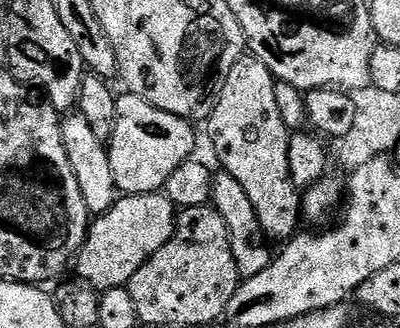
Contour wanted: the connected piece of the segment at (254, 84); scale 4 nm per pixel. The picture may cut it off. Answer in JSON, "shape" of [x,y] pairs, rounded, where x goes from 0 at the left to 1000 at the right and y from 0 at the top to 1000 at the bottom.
{"shape":[[[628,168],[600,174],[595,192],[575,204],[575,229],[565,229],[565,253],[535,338],[515,363],[515,384],[520,418],[540,451],[540,479],[560,500],[553,503],[558,524],[585,534],[585,546],[605,558],[615,595],[625,595],[663,723],[708,738],[743,720],[753,695],[755,588],[725,534],[725,399],[715,375],[705,375],[695,338],[695,299],[685,290],[690,253],[665,192]]]}

